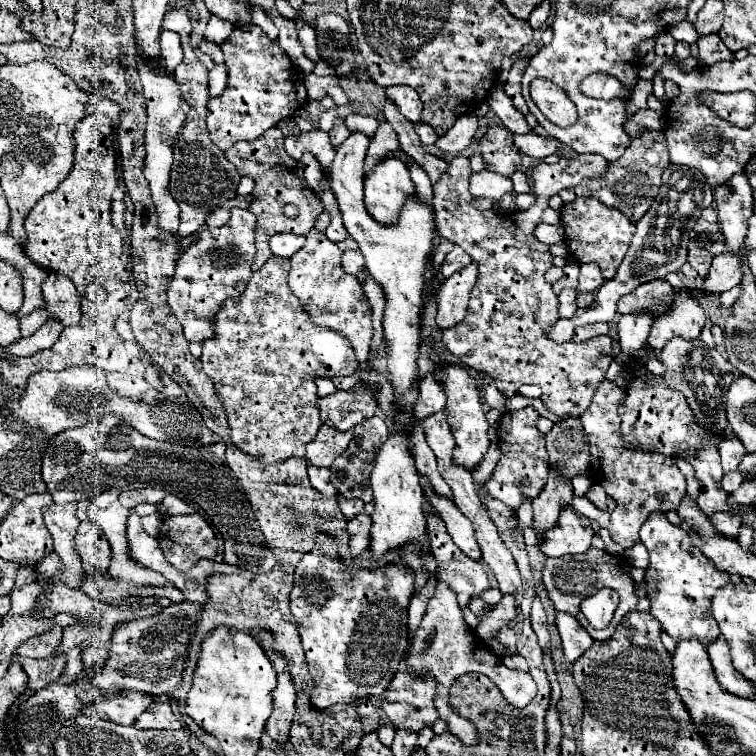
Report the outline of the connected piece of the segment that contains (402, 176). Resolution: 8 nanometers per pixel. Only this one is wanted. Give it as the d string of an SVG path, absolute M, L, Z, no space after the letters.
M386 158L382 162L378 162L372 172L368 172L364 176L364 204L366 210L370 212L370 216L382 224L390 224L396 222L402 202L408 194L414 194L414 184L410 180L408 168L404 166L404 162L400 162L398 158Z

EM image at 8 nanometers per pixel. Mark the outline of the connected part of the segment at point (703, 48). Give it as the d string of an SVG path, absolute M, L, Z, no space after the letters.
M717 33L709 34L699 38L698 42L699 55L698 62L704 66L716 64L720 60L730 60L734 54L724 46Z

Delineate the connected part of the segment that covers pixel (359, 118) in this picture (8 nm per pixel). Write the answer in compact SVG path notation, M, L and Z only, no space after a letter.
M350 114L350 116L346 116L344 122L350 128L350 132L362 132L368 138L374 138L374 134L380 126L374 116L364 116L364 114Z

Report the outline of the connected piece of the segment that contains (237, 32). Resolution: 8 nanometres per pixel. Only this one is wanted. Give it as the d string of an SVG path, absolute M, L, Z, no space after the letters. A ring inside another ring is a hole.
M236 26L222 44L224 62L228 66L226 90L208 102L208 132L210 140L220 150L228 150L234 142L256 140L278 120L291 118L307 99L302 74L296 72L292 58L280 48L278 38L270 40L266 32L256 26ZM244 122L250 128L244 128Z

